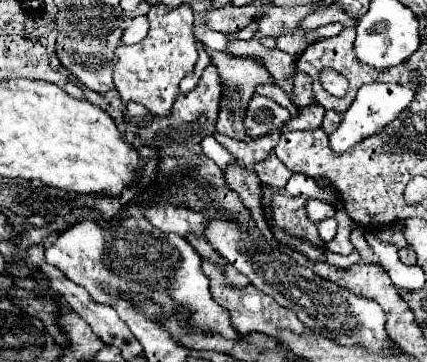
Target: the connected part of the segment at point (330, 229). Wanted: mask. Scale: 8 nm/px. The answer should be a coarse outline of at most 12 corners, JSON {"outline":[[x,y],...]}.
{"outline":[[324,219],[318,225],[320,239],[332,241],[336,235],[336,219]]}

